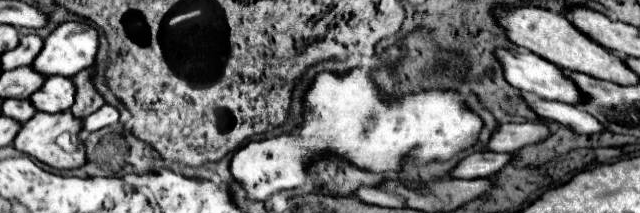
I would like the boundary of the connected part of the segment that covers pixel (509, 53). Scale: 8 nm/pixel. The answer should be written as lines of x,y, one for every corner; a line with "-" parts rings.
513,48
513,50
495,50
495,58
501,62
503,66
503,74
505,80
517,88
517,90
525,90
531,92
539,98
545,100
557,100
557,102
567,102
567,104
581,104
585,100
585,96
577,90
577,86
565,78
565,70
557,68
555,64
547,62
545,58
525,50
525,48

